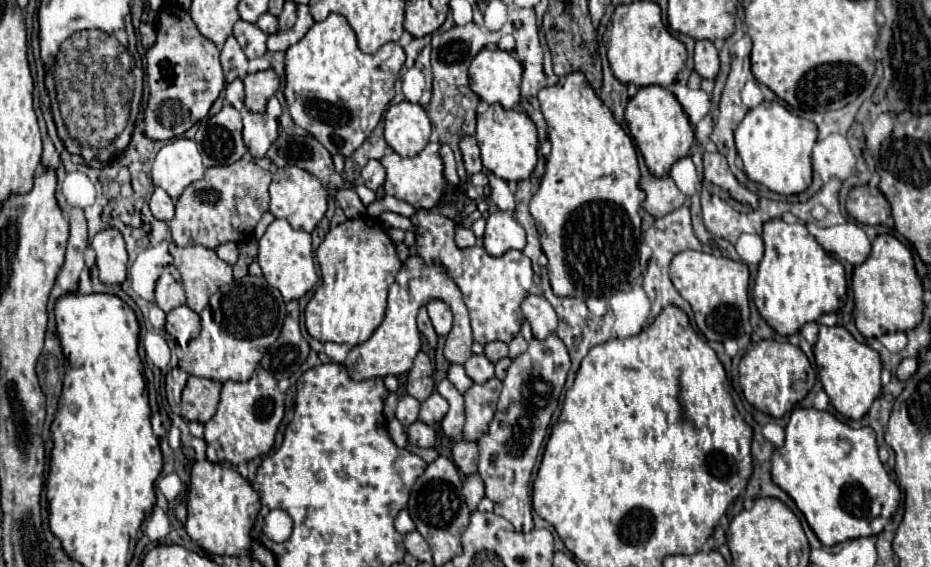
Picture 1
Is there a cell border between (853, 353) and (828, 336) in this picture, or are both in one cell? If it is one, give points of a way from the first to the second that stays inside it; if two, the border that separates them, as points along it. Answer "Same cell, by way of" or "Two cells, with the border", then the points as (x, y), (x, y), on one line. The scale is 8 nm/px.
Same cell, by way of (833, 343)

